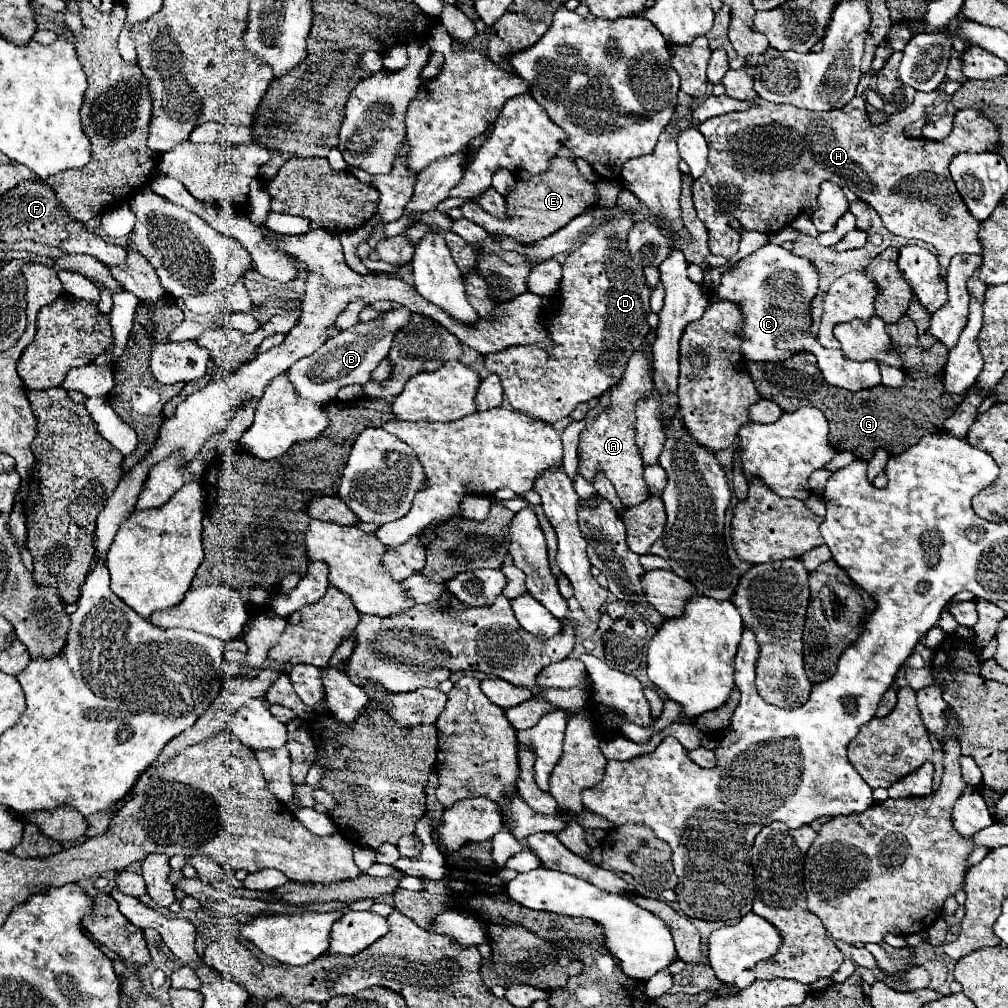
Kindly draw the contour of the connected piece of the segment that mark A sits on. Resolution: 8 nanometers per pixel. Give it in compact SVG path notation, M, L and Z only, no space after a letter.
M635 351L627 363L623 379L611 389L611 405L603 411L583 433L579 439L579 473L585 479L593 479L595 471L605 471L607 479L613 483L621 503L625 507L639 505L649 497L649 489L643 481L643 463L639 459L639 449L635 443L635 407L639 399L647 397L654 388L653 379L649 375L651 361L643 355L643 351Z

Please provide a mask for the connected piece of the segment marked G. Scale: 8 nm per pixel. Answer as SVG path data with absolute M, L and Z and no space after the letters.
M903 315L899 323L889 323L885 329L893 343L899 345L899 355L905 361L905 381L899 389L877 385L867 391L847 391L833 387L823 379L815 357L807 351L795 353L783 363L747 363L747 371L753 377L759 395L775 401L783 411L791 413L805 405L821 409L829 421L829 441L835 451L849 451L863 461L869 461L877 447L883 447L889 455L899 455L913 443L919 443L927 431L941 433L945 419L955 411L963 395L951 397L943 391L947 347L941 341L937 341L931 351L923 351L917 341L915 323L907 315Z

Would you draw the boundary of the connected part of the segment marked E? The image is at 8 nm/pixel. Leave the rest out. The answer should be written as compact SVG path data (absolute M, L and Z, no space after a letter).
M555 157L551 161L551 167L543 175L527 175L527 171L517 171L515 187L505 197L507 219L495 219L491 213L477 207L477 203L473 201L465 203L461 209L463 209L463 217L467 217L473 223L479 223L491 235L509 235L519 243L535 243L537 239L545 239L545 235L559 231L575 215L591 207L597 199L595 193L597 193L595 185L585 181L577 173L577 167L571 159Z

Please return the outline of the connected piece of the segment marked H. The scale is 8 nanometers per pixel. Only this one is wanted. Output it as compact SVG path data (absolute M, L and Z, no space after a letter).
M743 69L727 71L723 79L723 85L727 89L725 95L733 99L751 99L753 105L747 111L739 111L739 113L733 111L719 117L711 117L699 127L699 131L705 135L709 145L709 165L707 171L693 183L693 201L699 219L709 231L709 249L713 255L721 255L727 259L733 257L739 249L739 235L743 229L775 233L787 227L791 219L795 219L801 211L805 209L816 211L819 183L823 183L825 179L841 183L843 189L851 189L857 197L873 205L875 211L881 215L883 225L891 233L931 243L941 255L943 277L947 275L947 267L953 255L983 251L983 245L979 243L977 237L981 221L977 221L967 211L963 197L955 189L955 183L949 175L949 161L959 151L971 151L971 153L993 151L993 147L999 143L999 133L995 125L981 113L963 109L955 113L953 129L949 137L945 137L943 141L929 141L923 137L911 139L903 133L903 125L921 119L921 111L925 111L934 103L941 88L930 93L917 91L915 100L907 109L899 111L897 115L889 115L883 123L875 125L869 119L862 97L863 91L871 83L871 78L869 75L863 76L865 77L860 78L855 97L845 107L821 113L821 111L803 111L791 105L777 105L759 99L759 95L755 95L753 91L751 75L747 75Z

